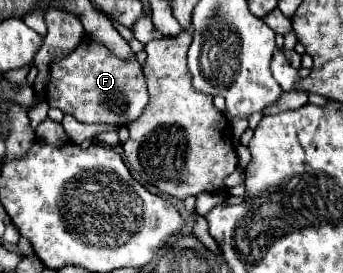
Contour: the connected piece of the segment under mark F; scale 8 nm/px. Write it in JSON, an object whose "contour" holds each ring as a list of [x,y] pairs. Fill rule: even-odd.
{"contour":[[[84,35],[74,51],[66,53],[64,57],[56,59],[50,65],[50,79],[46,83],[46,101],[50,107],[56,107],[62,113],[76,117],[82,123],[116,123],[116,125],[120,125],[120,123],[134,121],[136,117],[140,117],[140,113],[148,105],[146,77],[144,77],[142,65],[136,61],[136,57],[120,59],[108,47],[104,47],[100,41],[92,39],[90,35]]]}

